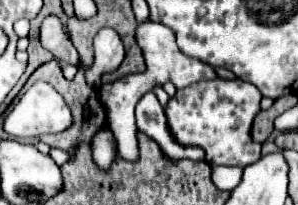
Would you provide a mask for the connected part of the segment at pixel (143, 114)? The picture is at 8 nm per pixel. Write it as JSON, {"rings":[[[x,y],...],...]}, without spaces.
{"rings":[[[145,93],[143,99],[137,103],[135,117],[137,129],[151,137],[159,145],[167,159],[177,161],[177,159],[195,155],[195,151],[201,151],[197,147],[181,147],[179,143],[175,143],[175,139],[169,133],[163,107],[153,93]]]}

